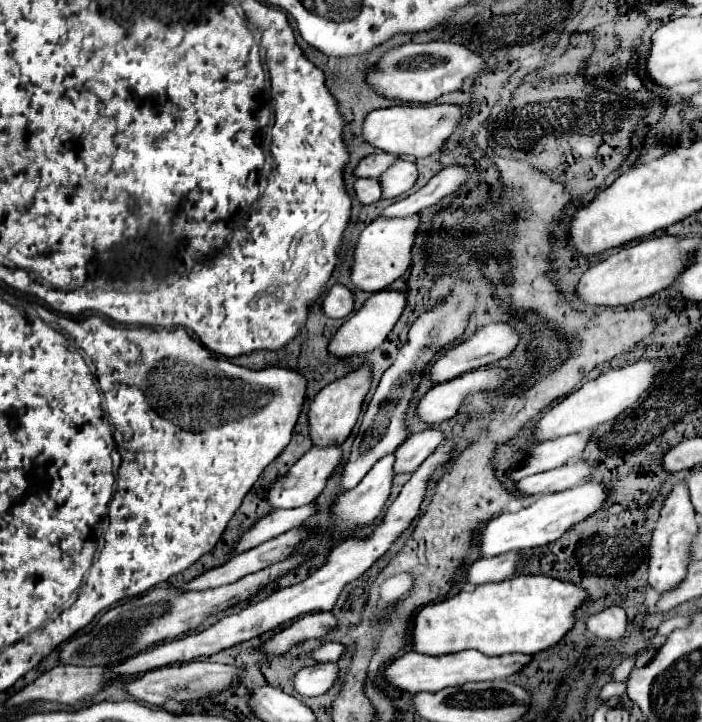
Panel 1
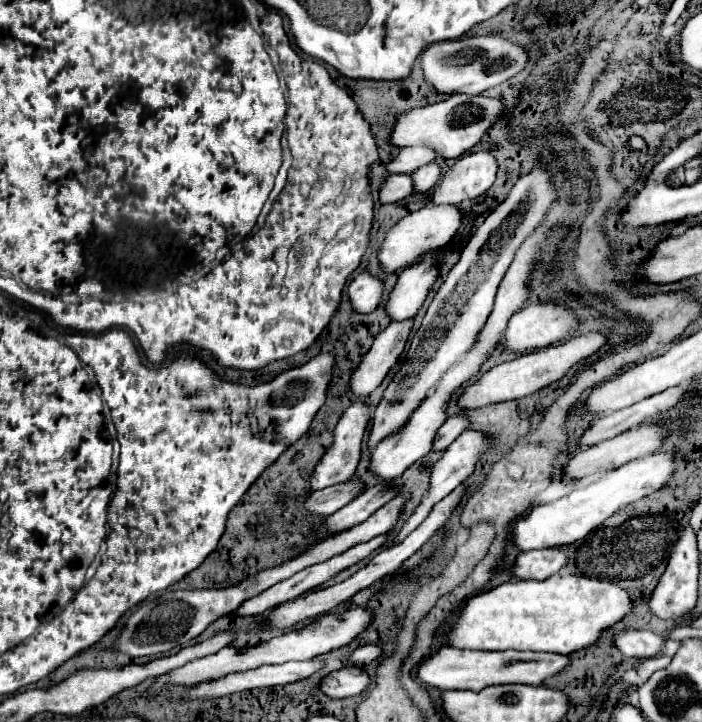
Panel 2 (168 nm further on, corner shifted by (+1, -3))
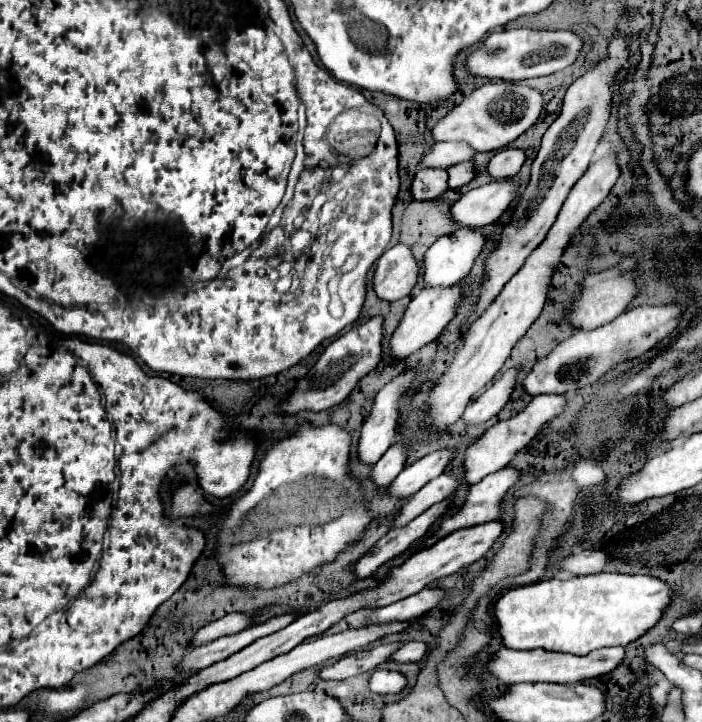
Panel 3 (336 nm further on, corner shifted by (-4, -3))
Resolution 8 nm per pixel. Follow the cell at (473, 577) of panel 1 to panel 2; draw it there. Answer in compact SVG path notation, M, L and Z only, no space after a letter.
M562 548L546 550L528 550L522 552L514 564L514 576L528 580L546 580L552 574L558 574L568 564L568 556Z

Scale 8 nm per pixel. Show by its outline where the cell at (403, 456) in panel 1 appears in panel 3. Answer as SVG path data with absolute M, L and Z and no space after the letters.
M515 368L507 370L495 384L491 384L477 400L473 400L465 414L461 416L463 422L467 426L475 426L475 424L483 424L487 420L491 420L493 416L499 414L499 410L507 404L507 400L511 398L511 392L515 390L517 384L517 372Z

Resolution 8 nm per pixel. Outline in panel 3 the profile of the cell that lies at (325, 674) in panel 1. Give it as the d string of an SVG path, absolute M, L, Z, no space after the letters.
M375 670L369 676L367 686L375 694L399 694L405 688L405 676L401 676L399 672Z

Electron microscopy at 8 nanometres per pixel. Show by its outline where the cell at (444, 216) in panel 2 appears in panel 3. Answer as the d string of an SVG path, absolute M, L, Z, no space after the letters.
M495 180L481 188L469 190L449 212L457 224L469 228L483 228L495 222L517 200L517 184L511 180Z

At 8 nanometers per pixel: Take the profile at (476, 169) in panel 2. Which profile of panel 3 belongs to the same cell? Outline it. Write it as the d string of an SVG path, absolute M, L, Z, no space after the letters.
M505 148L505 150L491 156L491 160L487 164L487 174L493 180L501 180L501 178L507 180L507 178L513 178L519 172L523 162L525 162L525 152L523 150Z

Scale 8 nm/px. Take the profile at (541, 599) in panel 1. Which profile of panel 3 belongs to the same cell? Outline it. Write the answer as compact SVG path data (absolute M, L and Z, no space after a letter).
M601 572L563 580L539 580L535 584L511 588L495 602L493 612L505 648L547 648L553 652L569 652L557 648L587 648L573 650L573 654L577 654L605 646L625 646L637 640L657 624L669 598L671 592L667 584L657 578Z

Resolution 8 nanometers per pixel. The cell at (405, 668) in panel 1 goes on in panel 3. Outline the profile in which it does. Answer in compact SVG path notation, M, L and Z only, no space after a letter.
M621 646L601 648L601 650L595 650L595 652L589 652L587 656L547 652L543 648L537 648L537 650L501 648L485 664L485 670L503 684L517 684L517 682L559 682L559 684L581 682L581 684L586 684L584 683L585 678L599 678L603 674L609 674L623 660L623 656L625 656L625 650Z

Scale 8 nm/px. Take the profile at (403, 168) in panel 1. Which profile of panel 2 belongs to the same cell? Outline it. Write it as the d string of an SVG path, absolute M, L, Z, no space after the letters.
M428 164L426 168L418 168L418 172L412 172L414 176L414 188L418 188L418 192L430 192L438 180L440 180L440 166L438 164Z

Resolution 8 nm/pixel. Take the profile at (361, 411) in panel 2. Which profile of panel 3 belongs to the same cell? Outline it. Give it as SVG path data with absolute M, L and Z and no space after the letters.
M403 372L373 398L357 444L357 458L361 464L375 464L391 446L397 428L397 400L413 386L413 380L413 372Z

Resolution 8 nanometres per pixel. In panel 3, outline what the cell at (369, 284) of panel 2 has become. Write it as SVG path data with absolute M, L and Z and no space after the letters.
M405 244L389 248L379 260L373 274L373 290L379 300L395 302L405 298L417 282L419 266Z

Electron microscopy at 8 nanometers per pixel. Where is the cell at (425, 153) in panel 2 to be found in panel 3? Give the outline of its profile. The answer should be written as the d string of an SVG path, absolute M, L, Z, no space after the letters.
M435 142L421 160L421 168L449 168L457 162L471 160L475 152L463 142Z

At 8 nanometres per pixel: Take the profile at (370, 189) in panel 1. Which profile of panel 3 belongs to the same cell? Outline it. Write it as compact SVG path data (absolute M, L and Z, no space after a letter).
M421 168L415 172L411 182L411 196L413 200L433 200L441 192L447 190L447 172Z

